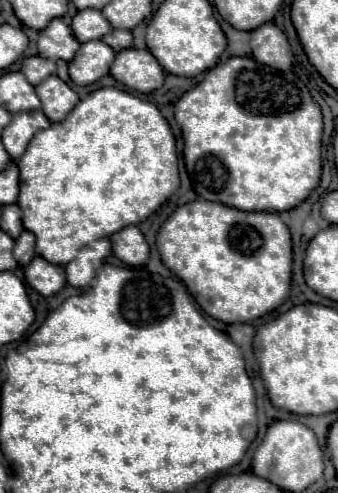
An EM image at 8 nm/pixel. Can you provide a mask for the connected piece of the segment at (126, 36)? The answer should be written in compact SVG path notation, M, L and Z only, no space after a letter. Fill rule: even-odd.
M111 30L111 34L107 34L103 42L107 42L115 52L119 52L133 46L133 34L129 30Z

